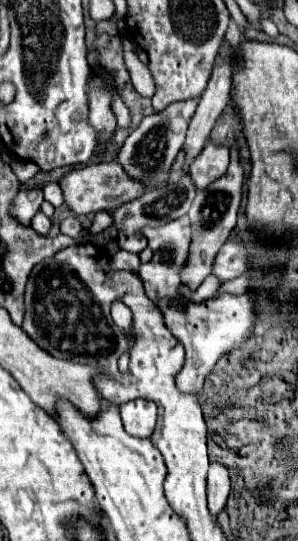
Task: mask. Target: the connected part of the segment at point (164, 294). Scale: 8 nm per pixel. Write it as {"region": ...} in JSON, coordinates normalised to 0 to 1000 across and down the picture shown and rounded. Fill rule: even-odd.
{"region":[[[607,401],[587,409],[567,409],[540,420],[487,420],[473,423],[473,434],[493,442],[500,457],[513,460],[520,475],[500,486],[507,494],[520,490],[520,497],[473,497],[466,512],[487,527],[487,545],[527,560],[527,553],[560,553],[560,556],[594,556],[594,530],[601,530],[601,501],[621,490],[628,479],[628,460],[634,460],[634,445],[641,445],[641,420],[634,420],[634,405]]]}

